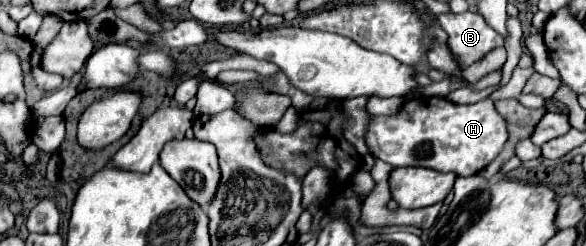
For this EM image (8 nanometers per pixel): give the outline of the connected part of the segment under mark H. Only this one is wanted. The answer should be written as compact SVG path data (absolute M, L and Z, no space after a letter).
M418 97L400 107L396 117L374 117L372 129L368 129L368 145L374 157L390 163L392 167L430 167L442 173L454 171L456 175L470 177L486 169L494 157L504 149L508 141L508 125L504 117L492 107L492 99L482 99L472 105L456 105L442 97Z

